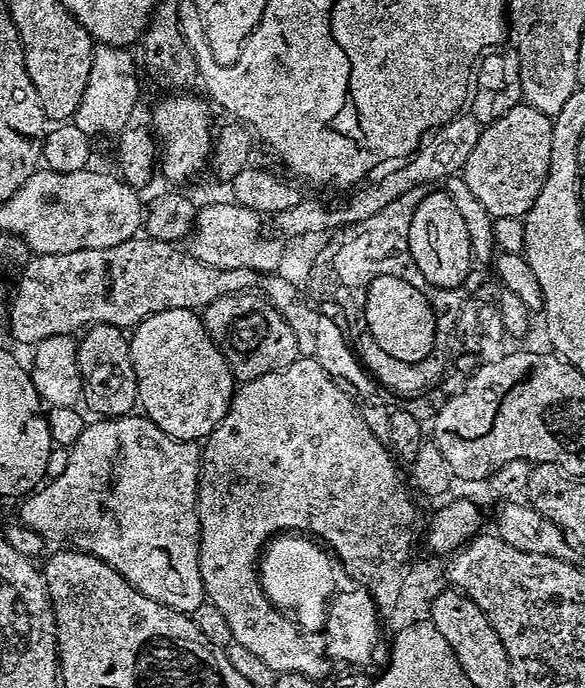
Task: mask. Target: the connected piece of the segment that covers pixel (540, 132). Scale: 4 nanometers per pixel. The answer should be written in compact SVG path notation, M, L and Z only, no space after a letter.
M522 102L514 110L506 110L502 118L481 127L478 146L470 150L462 175L471 193L493 218L523 218L534 206L550 170L552 121L553 117L542 114L542 110L534 110L534 106Z

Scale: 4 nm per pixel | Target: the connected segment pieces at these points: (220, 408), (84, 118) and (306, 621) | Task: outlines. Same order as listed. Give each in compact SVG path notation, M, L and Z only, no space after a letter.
M191 308L162 310L147 316L141 324L131 329L128 345L136 375L138 404L143 415L176 440L200 442L207 438L228 413L234 391L234 377L224 355L204 329L203 319Z
M93 47L90 78L86 78L86 90L82 90L82 102L78 102L74 117L78 130L95 134L101 128L104 132L119 134L129 127L132 111L140 100L140 80L136 77L138 60L130 53L128 48Z
M282 536L274 542L260 542L252 560L252 575L255 576L257 592L263 596L264 602L280 602L292 608L294 622L304 628L321 627L320 615L341 587L338 564L328 560L308 542L292 540L292 536Z

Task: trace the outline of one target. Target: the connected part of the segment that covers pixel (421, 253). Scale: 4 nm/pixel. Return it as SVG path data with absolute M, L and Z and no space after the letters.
M443 190L429 191L428 196L422 198L418 210L414 210L408 245L418 270L422 270L426 282L436 288L460 288L464 284L466 274L473 271L474 259L465 219L458 214L454 202Z

